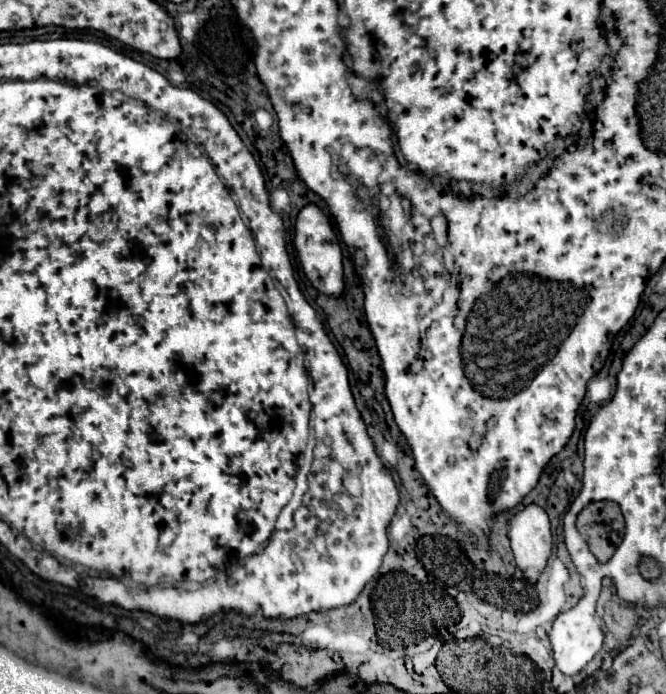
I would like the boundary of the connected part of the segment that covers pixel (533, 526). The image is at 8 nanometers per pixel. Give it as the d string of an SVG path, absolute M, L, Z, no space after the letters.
M528 505L516 513L510 521L508 537L524 578L529 581L529 571L541 574L552 553L552 533L546 511L538 505Z

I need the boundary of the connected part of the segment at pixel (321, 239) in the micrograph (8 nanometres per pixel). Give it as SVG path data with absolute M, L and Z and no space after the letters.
M306 205L298 219L296 219L296 237L294 245L304 269L304 275L310 279L312 287L328 297L340 297L344 291L344 273L342 273L342 251L338 247L336 233L332 231L332 225L328 217L322 213L316 205Z

